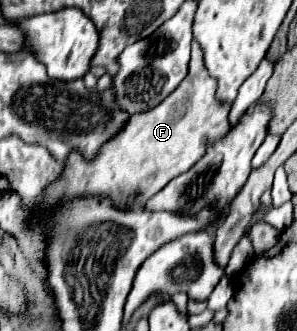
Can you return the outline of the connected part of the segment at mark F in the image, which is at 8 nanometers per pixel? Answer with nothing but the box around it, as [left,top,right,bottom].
[45,40,231,206]

